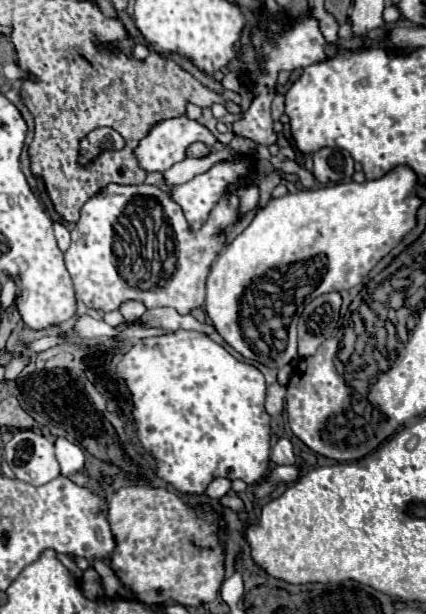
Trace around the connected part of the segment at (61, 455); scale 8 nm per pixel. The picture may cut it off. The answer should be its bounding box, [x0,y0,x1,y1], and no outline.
[56,438,84,476]

